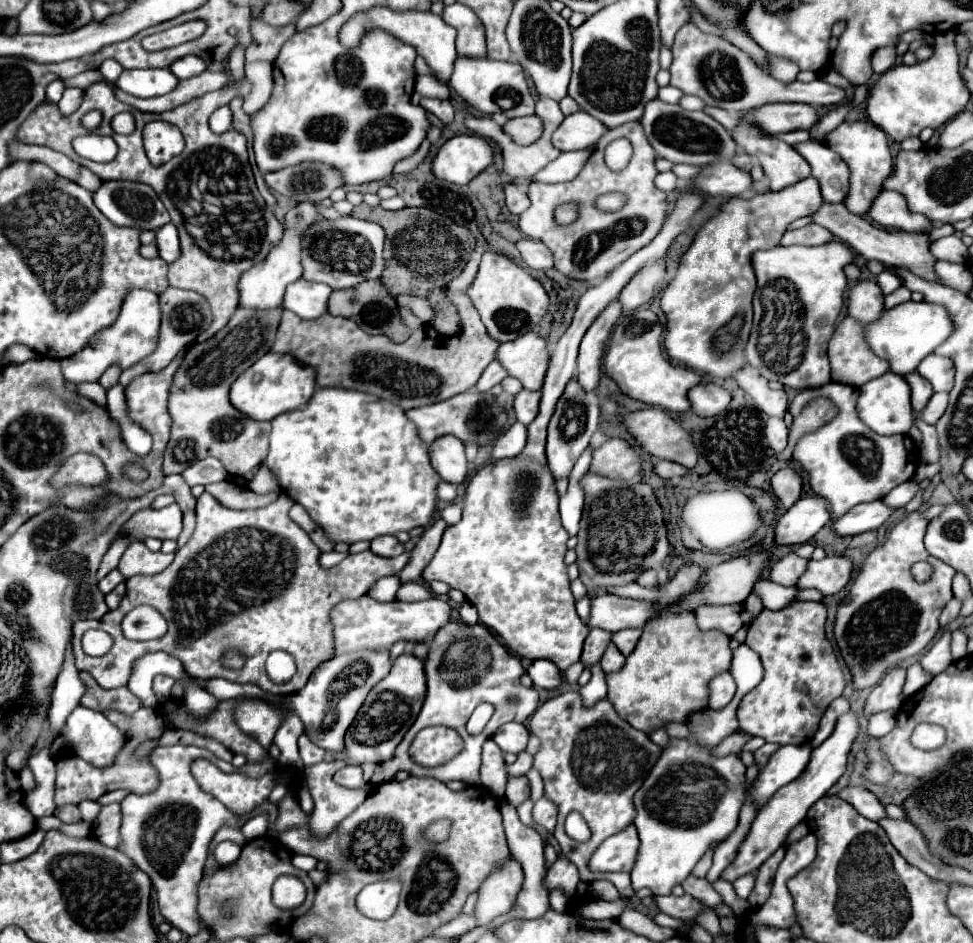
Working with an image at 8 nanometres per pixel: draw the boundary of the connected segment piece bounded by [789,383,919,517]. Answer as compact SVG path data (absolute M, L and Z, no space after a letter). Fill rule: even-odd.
M829 383L817 389L805 389L791 401L789 413L797 417L801 407L817 397L829 397L839 413L819 431L805 433L797 441L793 449L793 457L801 461L801 465L807 469L813 493L827 499L829 509L835 517L841 517L843 513L847 513L851 507L859 503L877 501L885 497L891 489L895 489L899 483L911 479L911 475L919 465L919 451L915 447L915 441L909 435L883 437L871 431L857 417L855 403L859 391L855 387L843 383Z

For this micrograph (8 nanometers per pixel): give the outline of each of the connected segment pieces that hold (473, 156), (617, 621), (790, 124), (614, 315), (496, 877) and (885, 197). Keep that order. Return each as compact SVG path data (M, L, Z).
M457 135L447 139L431 159L431 173L455 185L467 185L487 165L493 163L491 145L477 135Z
M597 595L591 599L587 627L599 627L609 633L627 627L643 627L645 621L653 615L655 605L635 599L621 599L617 595Z
M769 103L751 111L743 111L741 117L755 121L765 133L779 135L789 131L811 131L819 123L821 115L813 105L807 103Z
M615 299L615 303L609 303L603 309L603 315L599 315L595 323L591 323L591 327L587 329L587 335L581 341L577 379L585 391L591 391L597 387L597 381L601 377L601 357L605 351L605 343L619 315L621 315L621 307L619 307L619 299Z
M511 857L511 863L503 863L499 871L491 871L491 875L481 883L477 891L477 925L487 925L495 917L507 913L513 907L521 885L523 869L519 867L519 861L515 861L515 857Z
M881 191L871 205L869 217L879 223L881 227L893 225L903 231L931 231L931 219L925 215L915 215L909 211L907 201L897 191Z

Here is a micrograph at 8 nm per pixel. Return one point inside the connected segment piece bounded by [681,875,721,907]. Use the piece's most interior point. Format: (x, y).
(699, 888)

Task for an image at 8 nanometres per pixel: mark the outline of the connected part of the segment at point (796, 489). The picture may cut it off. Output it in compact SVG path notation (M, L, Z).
M785 467L773 475L771 487L781 507L789 509L801 497L801 473L797 473L793 467Z

